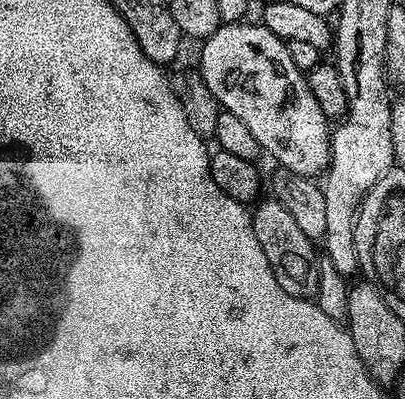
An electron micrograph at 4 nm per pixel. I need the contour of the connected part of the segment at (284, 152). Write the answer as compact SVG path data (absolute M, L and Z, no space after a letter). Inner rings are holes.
M221 23L220 28L218 28L209 39L203 40L203 42L199 44L199 47L200 68L198 68L198 74L200 79L208 86L210 93L214 93L214 97L220 102L221 108L230 113L234 113L234 117L239 117L243 123L249 127L250 133L254 133L254 137L258 137L261 152L268 154L269 151L269 153L280 162L279 166L285 171L293 171L299 175L306 175L309 177L316 177L327 171L330 153L332 152L330 121L322 113L318 101L314 101L314 93L310 93L307 74L300 71L298 65L294 65L294 60L290 58L288 45L284 40L279 39L274 33L270 33L270 29L266 29L260 23Z

